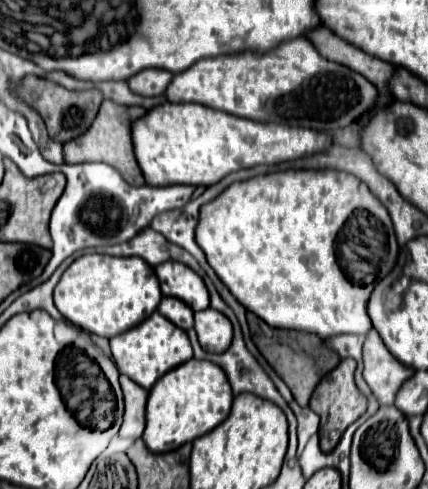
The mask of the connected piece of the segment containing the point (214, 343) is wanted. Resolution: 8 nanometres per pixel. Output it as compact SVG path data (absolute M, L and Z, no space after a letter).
M213 308L195 312L195 330L197 330L197 338L203 350L221 354L231 346L233 326L227 320L227 316L223 316L221 312Z

